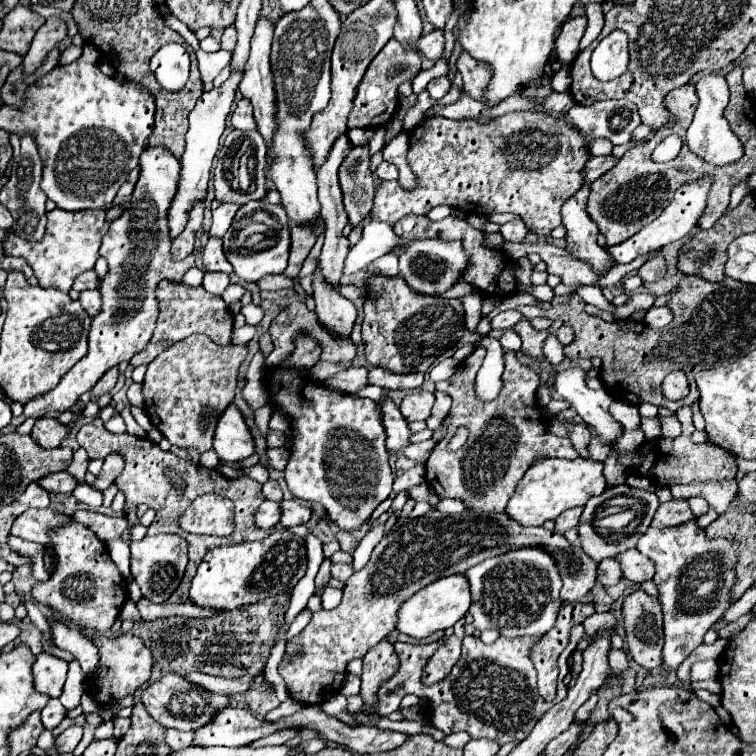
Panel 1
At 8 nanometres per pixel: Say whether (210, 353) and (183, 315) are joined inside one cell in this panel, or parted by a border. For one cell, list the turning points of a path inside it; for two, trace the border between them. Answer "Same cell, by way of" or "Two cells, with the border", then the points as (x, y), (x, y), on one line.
Two cells, with the border (148, 366), (157, 355), (160, 355), (165, 349), (172, 347), (175, 343), (186, 339), (189, 335), (205, 334), (217, 345), (227, 346), (232, 344)

